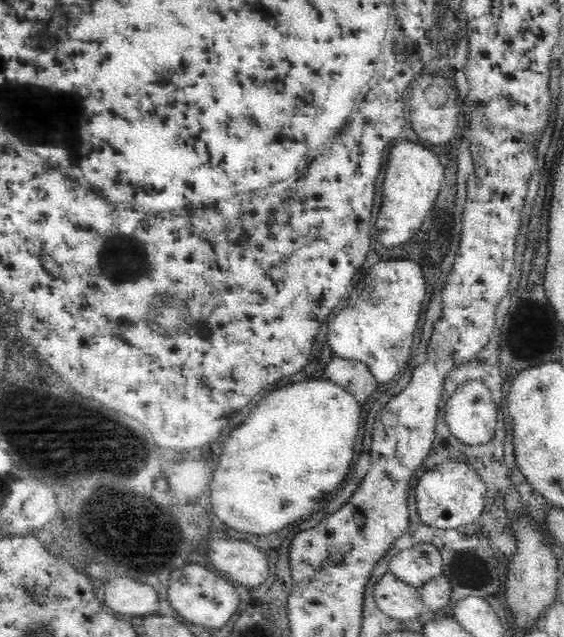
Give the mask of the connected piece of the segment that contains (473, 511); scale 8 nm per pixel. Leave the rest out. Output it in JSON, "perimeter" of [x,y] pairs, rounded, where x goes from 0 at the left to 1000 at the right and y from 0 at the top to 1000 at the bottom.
{"perimeter":[[[793,719],[741,749],[736,769],[741,807],[752,823],[770,829],[809,829],[833,823],[856,802],[862,772],[862,763],[833,728]]]}

